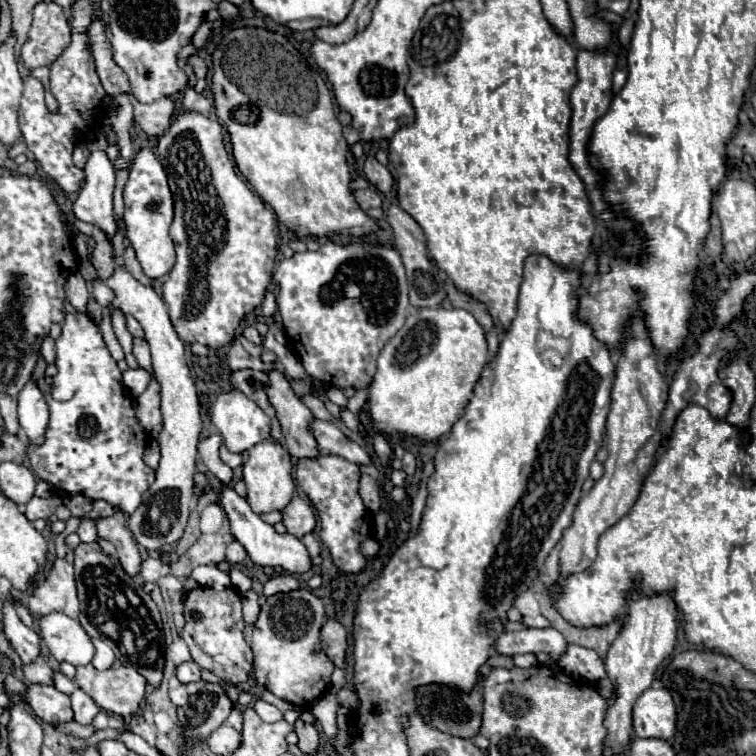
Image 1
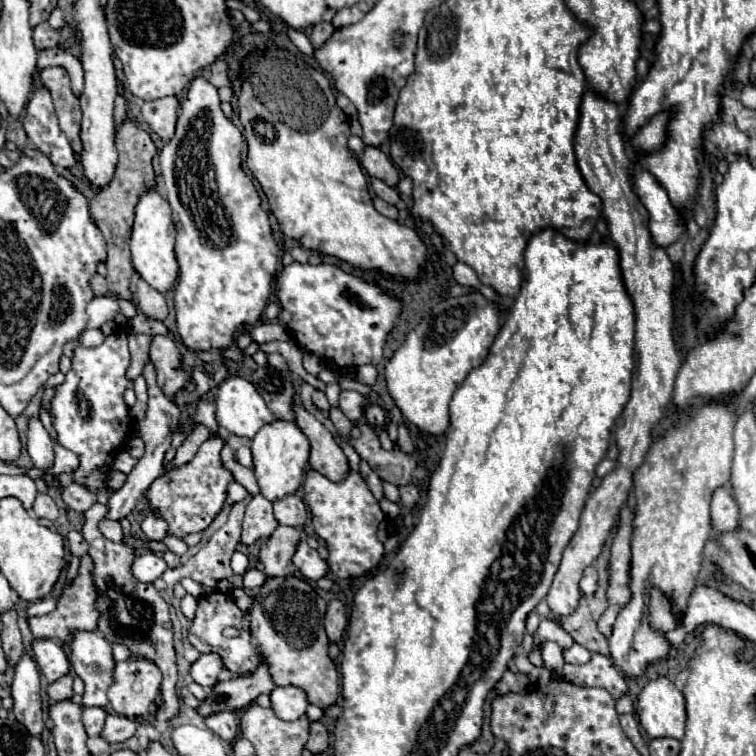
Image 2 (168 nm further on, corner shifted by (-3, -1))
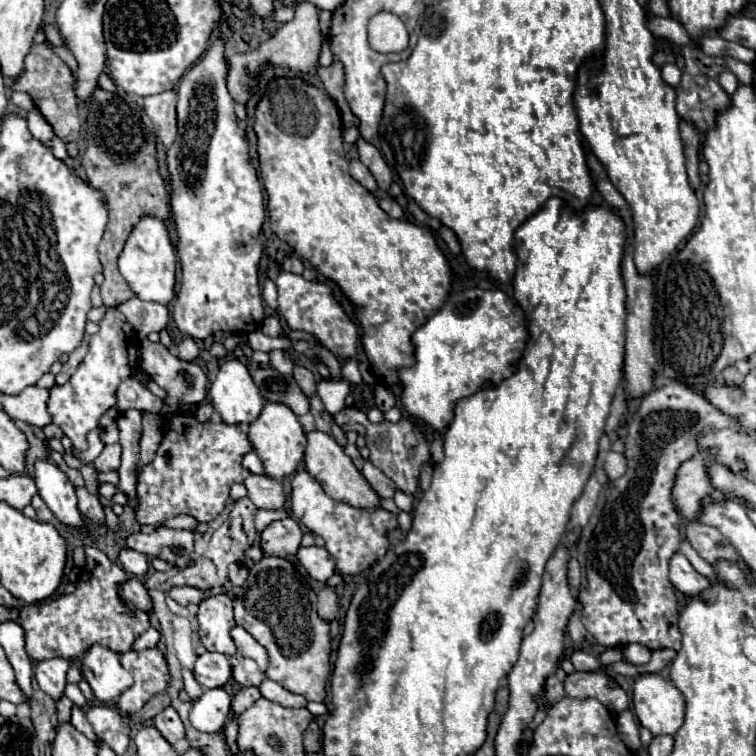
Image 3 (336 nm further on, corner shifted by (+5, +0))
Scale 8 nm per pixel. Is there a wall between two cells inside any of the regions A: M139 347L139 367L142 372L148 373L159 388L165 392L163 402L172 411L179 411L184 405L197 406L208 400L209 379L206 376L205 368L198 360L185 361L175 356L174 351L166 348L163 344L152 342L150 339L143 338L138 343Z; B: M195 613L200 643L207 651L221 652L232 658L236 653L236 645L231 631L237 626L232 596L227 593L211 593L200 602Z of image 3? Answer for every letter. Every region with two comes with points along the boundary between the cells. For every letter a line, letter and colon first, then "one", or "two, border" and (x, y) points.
A: one
B: one

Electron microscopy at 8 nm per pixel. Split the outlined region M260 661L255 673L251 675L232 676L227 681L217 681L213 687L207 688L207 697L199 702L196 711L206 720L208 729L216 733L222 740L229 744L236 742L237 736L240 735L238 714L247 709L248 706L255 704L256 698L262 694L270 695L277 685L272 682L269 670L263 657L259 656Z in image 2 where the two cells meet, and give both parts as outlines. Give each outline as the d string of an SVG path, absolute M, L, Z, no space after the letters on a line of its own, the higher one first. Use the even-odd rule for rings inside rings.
M263 657L255 673L251 675L232 676L227 681L217 681L213 687L207 688L207 697L199 702L198 715L208 718L209 715L222 711L242 713L248 706L255 704L256 698L262 694L270 695L277 685L272 682L269 670Z
M222 711L221 713L215 713L215 715L209 715L205 720L208 729L211 729L213 733L216 733L218 737L229 744L234 744L237 736L240 735L238 713Z

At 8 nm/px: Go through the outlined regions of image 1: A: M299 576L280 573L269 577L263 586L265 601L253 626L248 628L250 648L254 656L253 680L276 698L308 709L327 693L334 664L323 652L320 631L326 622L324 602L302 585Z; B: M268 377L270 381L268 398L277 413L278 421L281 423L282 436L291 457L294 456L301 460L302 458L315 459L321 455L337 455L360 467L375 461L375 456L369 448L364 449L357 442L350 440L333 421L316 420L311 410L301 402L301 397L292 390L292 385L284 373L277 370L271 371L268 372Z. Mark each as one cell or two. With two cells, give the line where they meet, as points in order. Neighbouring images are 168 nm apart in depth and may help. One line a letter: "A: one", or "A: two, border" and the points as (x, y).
A: two, border (301, 586), (289, 591), (279, 591), (265, 597)
B: two, border (315, 419), (311, 427), (318, 449), (322, 454)

